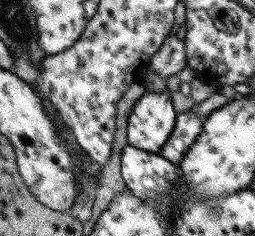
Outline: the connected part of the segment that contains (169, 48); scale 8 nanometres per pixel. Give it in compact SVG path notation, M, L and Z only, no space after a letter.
M172 35L165 39L159 50L152 55L145 71L155 71L166 79L182 71L187 64L185 42Z

